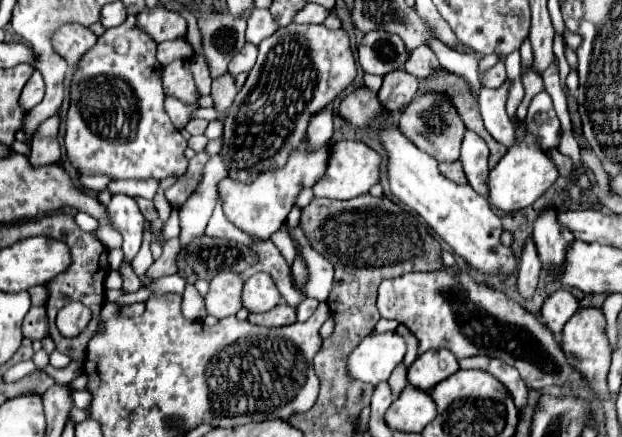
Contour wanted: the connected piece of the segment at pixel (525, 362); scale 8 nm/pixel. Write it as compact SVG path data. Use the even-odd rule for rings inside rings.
M443 266L441 270L433 270L433 272L407 272L403 276L385 280L379 286L377 308L379 308L381 318L393 318L405 324L415 334L415 338L419 340L419 354L425 350L447 348L459 360L467 356L475 356L475 354L501 358L503 362L519 370L527 388L537 390L537 392L547 386L563 386L573 374L573 366L567 362L561 342L557 342L551 336L549 328L545 326L545 322L541 322L539 316L527 312L523 306L511 300L505 292L493 286L475 282L465 270Z

